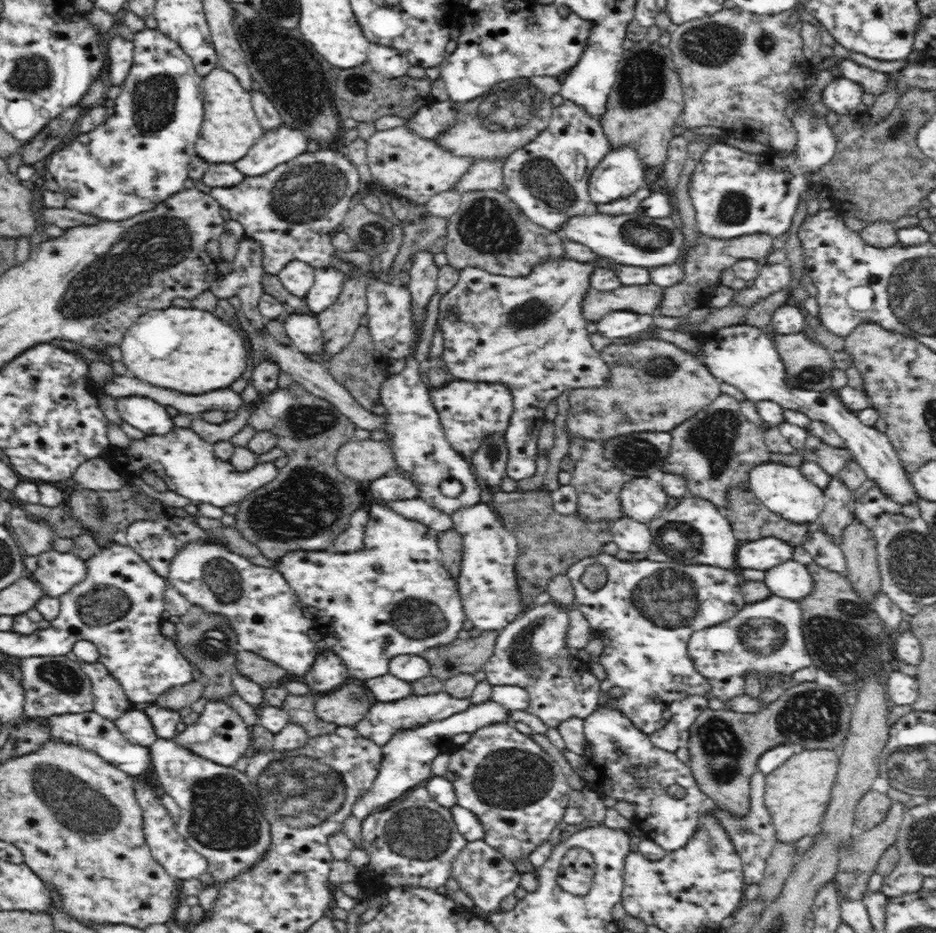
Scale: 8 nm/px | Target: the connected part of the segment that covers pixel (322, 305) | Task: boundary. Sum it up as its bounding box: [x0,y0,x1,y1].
[304,267,347,315]

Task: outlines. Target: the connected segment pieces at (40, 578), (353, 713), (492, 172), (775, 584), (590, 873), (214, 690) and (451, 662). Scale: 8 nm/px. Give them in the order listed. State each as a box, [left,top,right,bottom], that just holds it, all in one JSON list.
[[30,552,86,598],[314,682,378,727],[453,159,504,194],[764,560,814,601],[558,849,595,894],[175,605,239,701],[420,632,498,680]]

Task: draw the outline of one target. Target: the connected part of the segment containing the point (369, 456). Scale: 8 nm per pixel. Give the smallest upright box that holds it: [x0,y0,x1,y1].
[335,439,396,482]

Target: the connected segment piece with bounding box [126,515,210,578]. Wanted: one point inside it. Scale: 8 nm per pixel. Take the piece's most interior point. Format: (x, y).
(156, 541)

